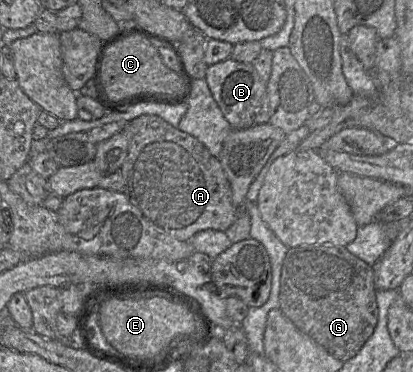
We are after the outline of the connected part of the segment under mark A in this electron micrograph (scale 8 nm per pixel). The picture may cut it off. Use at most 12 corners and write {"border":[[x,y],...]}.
{"border":[[156,115],[123,124],[118,172],[180,241],[238,217],[219,159]]}

